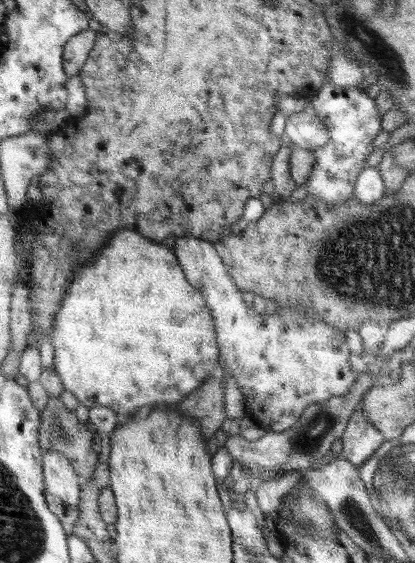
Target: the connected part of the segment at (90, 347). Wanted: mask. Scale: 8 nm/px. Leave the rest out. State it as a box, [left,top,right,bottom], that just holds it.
[50,229,219,418]

